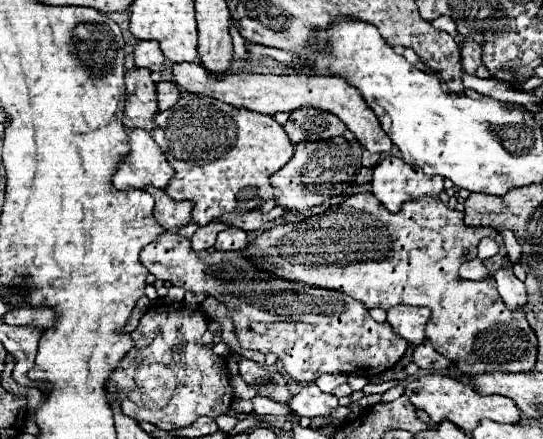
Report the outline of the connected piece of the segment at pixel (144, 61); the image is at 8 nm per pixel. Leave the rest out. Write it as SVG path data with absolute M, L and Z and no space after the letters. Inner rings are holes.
M155 40L137 42L133 50L133 58L137 68L147 68L151 72L161 72L165 68L165 56Z

